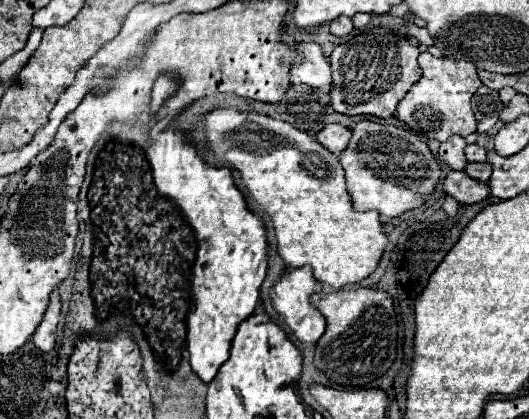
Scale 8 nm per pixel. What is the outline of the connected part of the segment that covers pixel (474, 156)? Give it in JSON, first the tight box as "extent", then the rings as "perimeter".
{"extent":[465,144,485,162],"perimeter":[[[469,144],[465,148],[465,156],[467,156],[467,162],[485,162],[485,148],[477,144]]]}

